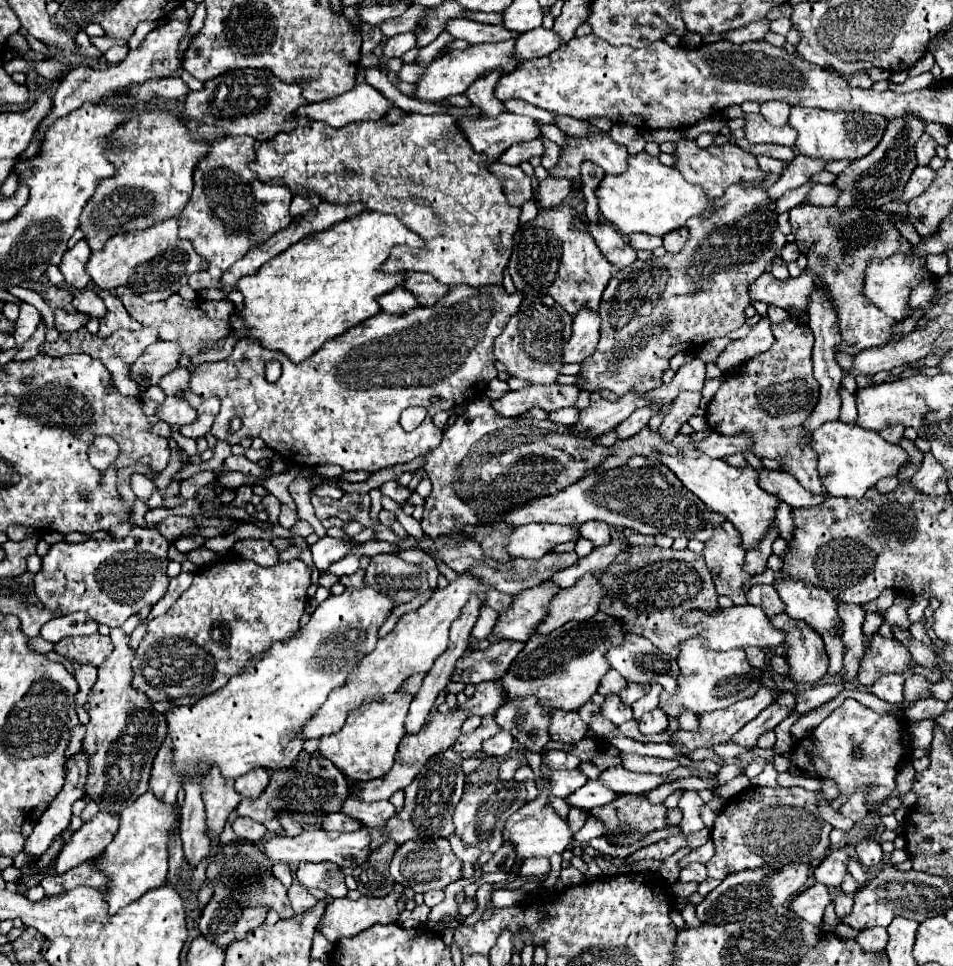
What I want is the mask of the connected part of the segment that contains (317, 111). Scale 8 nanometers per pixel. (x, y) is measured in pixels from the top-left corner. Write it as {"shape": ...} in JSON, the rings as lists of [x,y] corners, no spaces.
{"shape":[[[356,84],[348,94],[300,106],[296,110],[296,116],[306,116],[310,120],[320,120],[334,128],[342,128],[350,122],[380,120],[390,106],[392,102],[386,100],[376,88],[368,84]]]}

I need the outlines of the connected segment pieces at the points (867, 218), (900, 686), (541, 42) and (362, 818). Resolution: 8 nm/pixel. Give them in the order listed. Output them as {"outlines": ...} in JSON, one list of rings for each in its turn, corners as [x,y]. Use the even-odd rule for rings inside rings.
{"outlines":[[[[800,204],[790,210],[788,222],[792,226],[792,236],[800,246],[800,250],[808,250],[808,268],[800,274],[800,278],[790,278],[788,282],[778,282],[770,272],[760,274],[760,278],[748,284],[750,298],[780,308],[794,306],[806,312],[812,286],[826,284],[834,296],[836,314],[842,330],[840,332],[842,344],[838,348],[848,354],[858,354],[860,350],[866,348],[884,346],[890,338],[890,328],[894,322],[888,320],[888,316],[882,310],[872,306],[868,298],[864,298],[862,274],[866,262],[870,262],[874,256],[886,258],[892,256],[894,252],[910,250],[906,238],[902,238],[896,226],[890,222],[890,214],[870,208],[850,208],[840,214],[836,206],[818,208],[818,206]],[[816,258],[824,258],[824,266],[816,266]]],[[[904,674],[880,676],[880,680],[876,680],[872,686],[872,694],[884,702],[898,704],[904,700],[904,680],[906,680]]],[[[540,26],[536,30],[530,30],[528,34],[522,34],[516,40],[514,54],[518,62],[526,62],[532,58],[542,58],[554,52],[558,46],[560,46],[560,38],[552,30],[546,30]]],[[[348,798],[340,812],[358,820],[364,828],[382,828],[396,814],[394,806],[388,800],[360,802],[358,798]]]]}

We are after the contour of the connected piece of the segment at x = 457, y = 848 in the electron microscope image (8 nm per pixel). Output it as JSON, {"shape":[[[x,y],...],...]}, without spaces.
{"shape":[[[452,834],[450,838],[450,844],[452,844],[452,850],[454,854],[464,862],[464,878],[472,878],[474,876],[474,862],[478,860],[480,856],[480,848],[478,846],[468,846],[464,842],[460,842],[460,838],[456,834]]]}

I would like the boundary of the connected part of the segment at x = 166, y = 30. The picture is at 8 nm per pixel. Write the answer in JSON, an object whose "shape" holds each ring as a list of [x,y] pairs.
{"shape":[[[168,20],[160,28],[152,30],[144,38],[144,42],[136,50],[132,50],[126,56],[126,60],[122,60],[118,66],[112,66],[108,70],[92,70],[92,68],[84,68],[84,66],[72,68],[56,90],[54,110],[48,118],[42,120],[40,134],[44,136],[46,126],[50,126],[54,120],[58,120],[62,116],[68,116],[72,110],[78,110],[84,102],[98,102],[100,98],[116,94],[118,90],[122,90],[130,84],[140,84],[146,80],[156,80],[156,78],[166,78],[166,76],[178,76],[178,68],[182,68],[180,60],[176,58],[178,56],[178,42],[182,40],[182,36],[186,32],[188,32],[188,24],[178,22],[178,20]]]}

